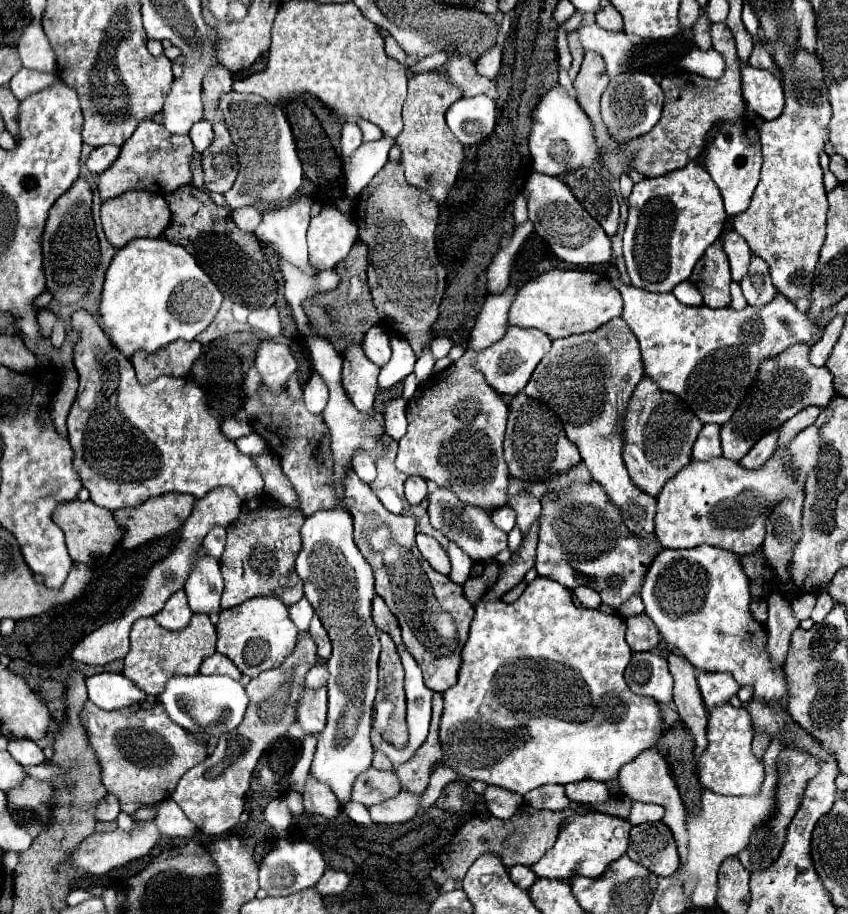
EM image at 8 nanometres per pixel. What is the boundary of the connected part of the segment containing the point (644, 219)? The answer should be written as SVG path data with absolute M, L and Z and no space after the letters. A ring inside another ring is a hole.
M690 162L682 170L672 170L660 178L644 178L634 184L634 190L628 198L628 220L624 230L624 262L632 284L650 292L670 292L676 284L688 280L704 250L718 240L726 218L728 214L724 212L718 186L706 168L696 162Z

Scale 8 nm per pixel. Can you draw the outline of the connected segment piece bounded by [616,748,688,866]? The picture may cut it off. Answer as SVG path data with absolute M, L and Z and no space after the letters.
M652 748L644 754L640 754L634 762L626 764L620 768L618 772L618 778L616 778L616 784L620 788L620 794L628 796L630 800L638 800L638 802L654 802L654 804L660 804L666 808L666 826L672 830L674 834L674 840L676 840L676 848L678 848L678 854L680 854L680 866L686 864L686 858L688 858L688 830L686 830L686 810L682 806L682 800L680 800L680 794L676 790L676 784L670 776L670 770L668 770L668 764L660 758L658 750Z

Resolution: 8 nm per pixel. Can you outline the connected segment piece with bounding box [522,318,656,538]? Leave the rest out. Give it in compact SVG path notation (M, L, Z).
M616 318L600 326L596 332L554 340L550 352L538 362L522 392L544 402L558 414L568 440L578 446L592 480L598 482L610 500L620 506L626 526L638 536L654 538L656 498L634 486L622 460L622 420L632 390L642 376L644 366L638 340L626 322Z

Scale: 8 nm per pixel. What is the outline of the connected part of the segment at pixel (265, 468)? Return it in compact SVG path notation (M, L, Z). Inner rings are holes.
M262 452L262 454L250 456L250 458L264 478L264 492L270 494L272 498L276 498L280 504L288 504L290 508L298 508L296 494L280 468L280 460L270 452Z

